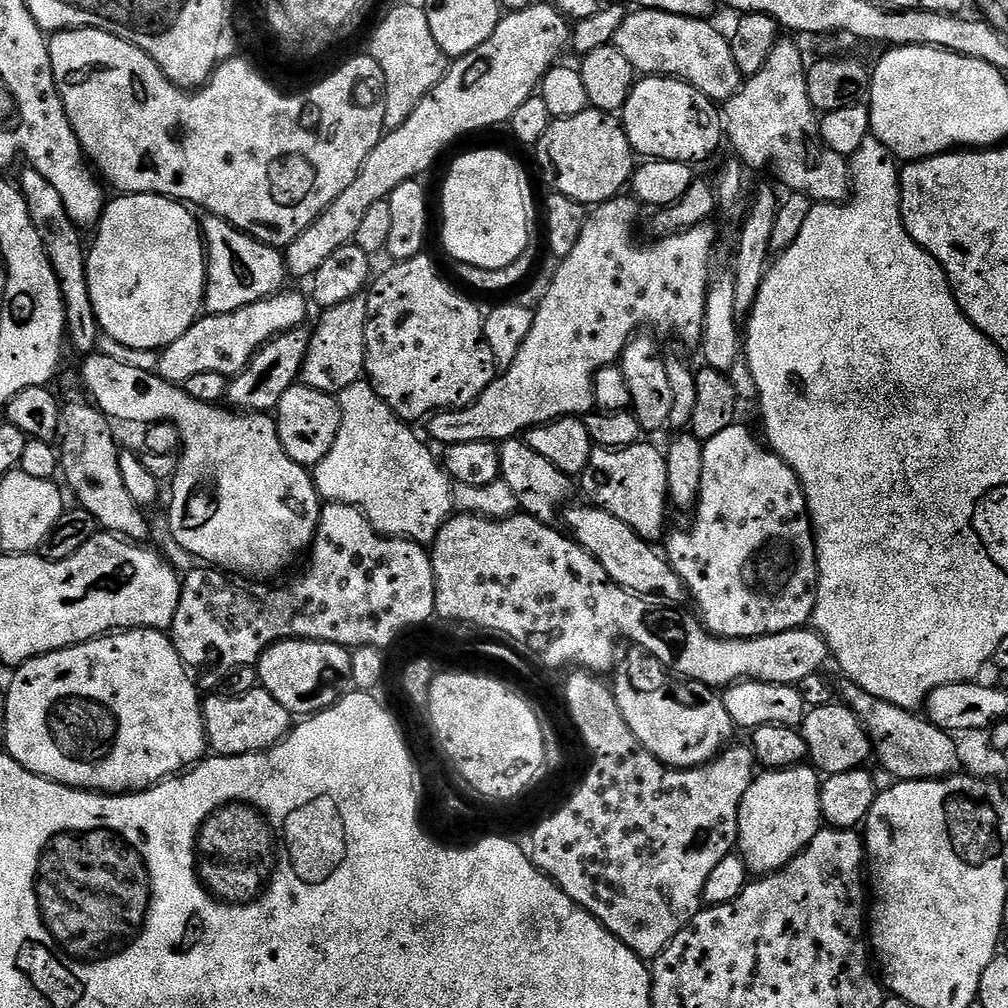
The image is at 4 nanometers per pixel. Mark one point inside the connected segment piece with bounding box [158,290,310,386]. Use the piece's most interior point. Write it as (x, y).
(224, 344)

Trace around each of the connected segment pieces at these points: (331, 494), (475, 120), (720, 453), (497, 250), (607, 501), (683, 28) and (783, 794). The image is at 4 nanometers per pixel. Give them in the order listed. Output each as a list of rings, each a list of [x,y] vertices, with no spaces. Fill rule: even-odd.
[[[362,378],[338,394],[340,401],[340,425],[338,438],[330,446],[330,454],[314,465],[316,490],[325,501],[349,504],[363,512],[366,519],[384,536],[398,536],[401,540],[413,540],[416,544],[431,545],[438,530],[453,515],[453,479],[444,471],[443,463],[411,432],[409,425],[386,406],[386,402]]]
[[[532,2],[527,8],[509,11],[478,50],[470,50],[470,54],[451,61],[445,76],[418,102],[406,122],[380,137],[358,178],[354,178],[328,209],[283,249],[287,275],[311,277],[334,250],[355,241],[358,226],[374,202],[386,200],[402,182],[423,177],[423,172],[443,154],[444,148],[450,147],[459,136],[492,128],[495,124],[507,125],[514,110],[539,89],[544,75],[559,61],[556,59],[560,51],[569,44],[569,21],[556,9],[555,3]]]
[[[737,422],[726,426],[726,430],[722,430],[722,434],[714,434],[714,438],[704,441],[702,488],[694,515],[691,517],[691,519],[693,518],[692,529],[689,532],[676,532],[673,536],[671,533],[666,540],[668,564],[676,571],[678,578],[682,578],[691,603],[696,603],[697,610],[695,609],[695,611],[698,613],[699,619],[713,636],[723,636],[725,640],[753,640],[756,636],[769,636],[805,627],[811,621],[818,590],[816,535],[812,533],[812,519],[808,516],[808,499],[804,496],[798,474],[794,474],[791,466],[777,452],[773,452],[771,448],[765,446],[757,433],[756,437],[750,429],[743,428],[742,424]]]
[[[480,148],[477,152],[468,152],[458,157],[444,180],[444,229],[440,236],[444,239],[445,250],[456,259],[457,265],[469,264],[482,270],[510,266],[518,254],[530,248],[528,227],[532,224],[532,208],[528,202],[531,198],[528,176],[510,153],[499,152],[496,148]]]
[[[647,442],[631,444],[625,448],[593,447],[590,462],[586,466],[586,470],[578,477],[578,488],[579,491],[581,488],[589,496],[585,497],[595,507],[606,510],[606,514],[614,514],[614,518],[626,522],[626,526],[634,529],[644,540],[657,542],[656,540],[663,541],[665,539],[664,527],[668,524],[670,505],[666,486],[666,458],[659,447],[656,449],[654,445],[647,444]]]
[[[649,8],[632,10],[625,15],[622,26],[618,26],[614,47],[637,73],[685,80],[714,102],[727,102],[742,86],[740,71],[734,66],[731,39],[707,19],[695,20]]]
[[[797,766],[794,768],[777,768],[764,770],[753,779],[750,790],[740,803],[740,817],[738,818],[738,854],[746,862],[749,873],[767,874],[779,872],[781,868],[803,852],[805,846],[822,830],[820,814],[820,785],[821,777],[811,766]]]

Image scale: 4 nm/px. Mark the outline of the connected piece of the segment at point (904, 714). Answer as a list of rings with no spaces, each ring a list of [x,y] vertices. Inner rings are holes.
[[[848,682],[845,685],[842,688],[843,703],[864,723],[864,729],[872,740],[874,760],[880,763],[877,765],[883,771],[892,775],[893,781],[943,780],[961,767],[951,735],[934,726],[931,720],[915,711],[882,702],[882,698],[866,694],[866,690],[854,683]]]

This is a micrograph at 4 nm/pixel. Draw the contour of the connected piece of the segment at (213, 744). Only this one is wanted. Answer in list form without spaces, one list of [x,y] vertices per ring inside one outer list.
[[[259,686],[241,696],[205,695],[202,700],[204,713],[204,738],[207,747],[217,756],[241,756],[251,752],[266,752],[279,744],[294,727],[292,713]]]

